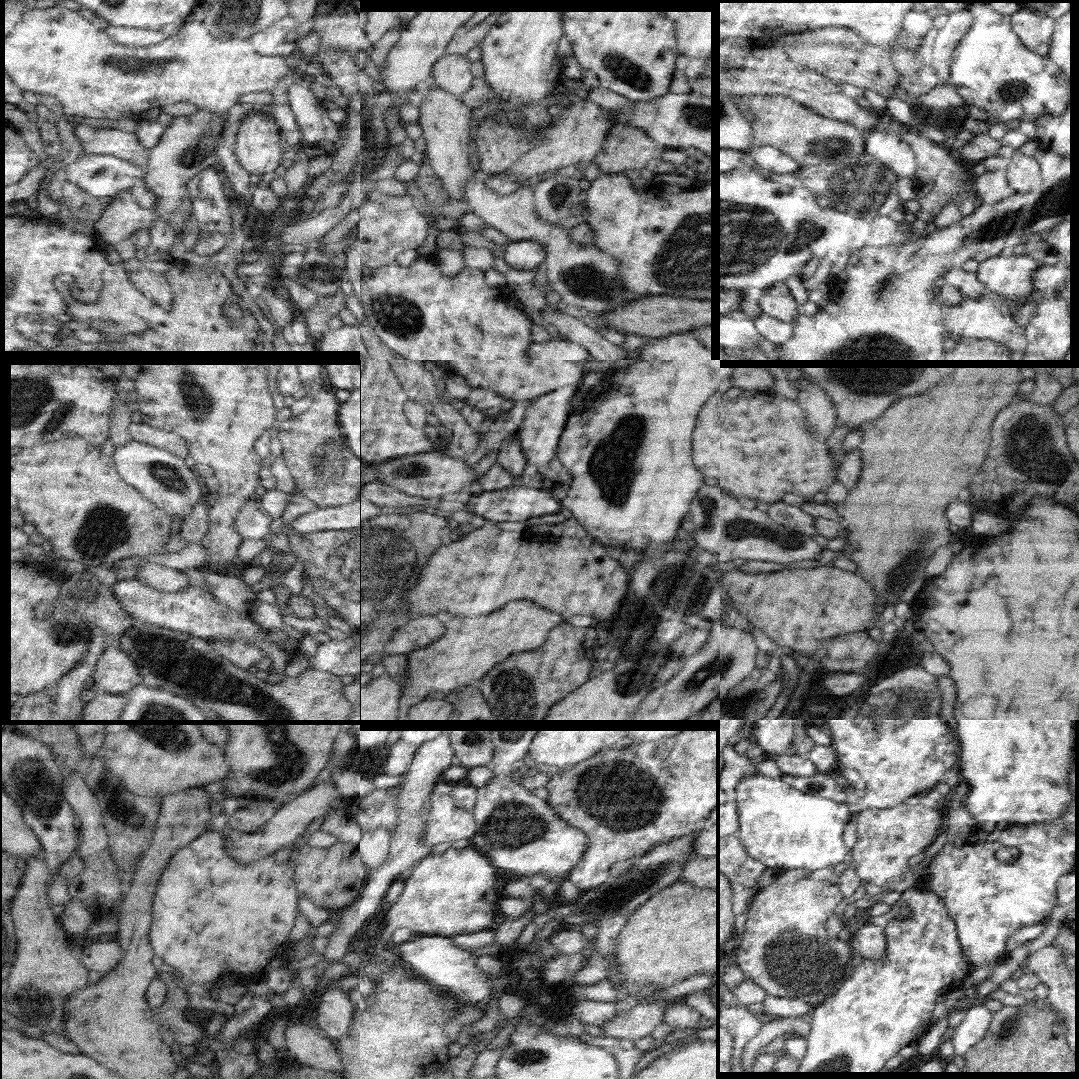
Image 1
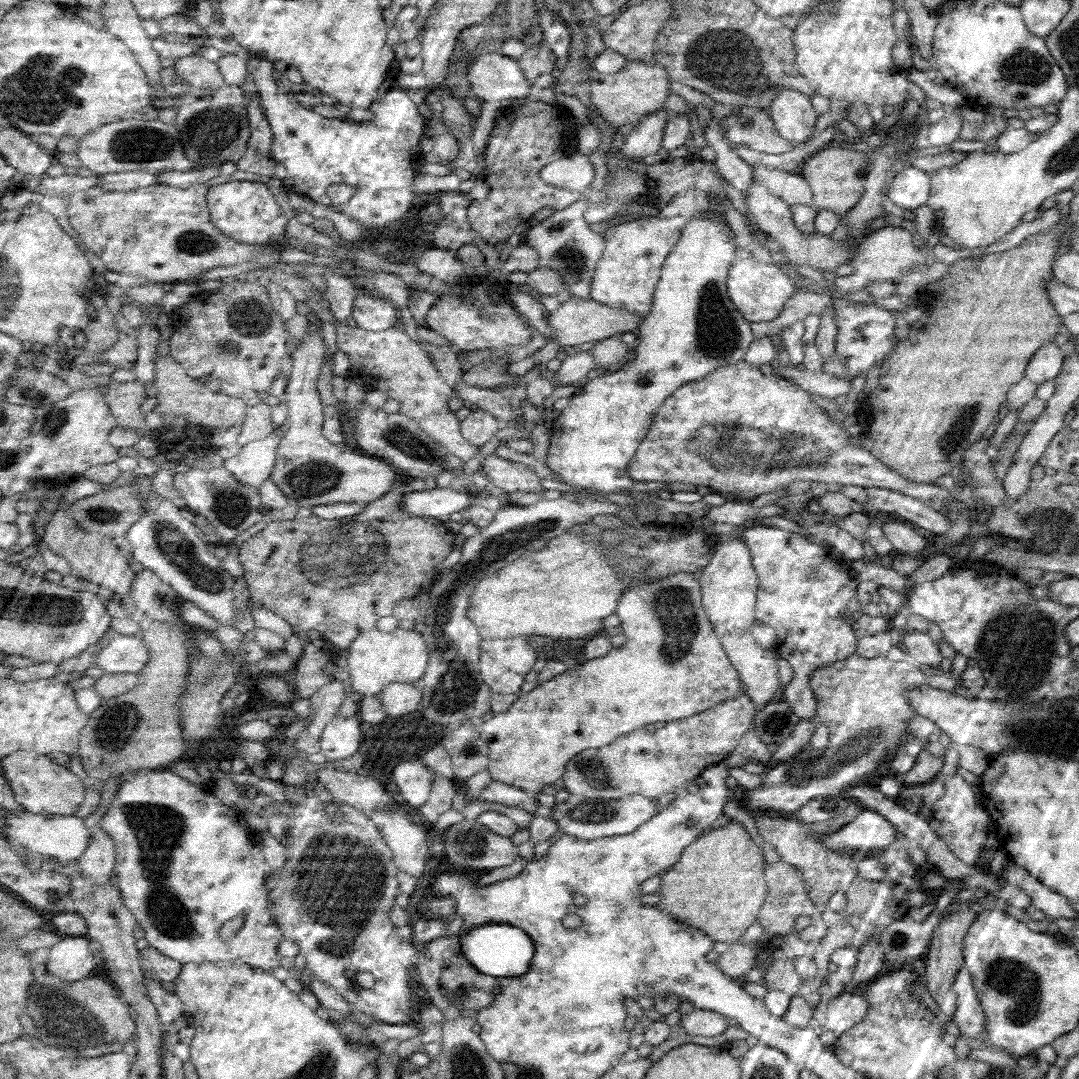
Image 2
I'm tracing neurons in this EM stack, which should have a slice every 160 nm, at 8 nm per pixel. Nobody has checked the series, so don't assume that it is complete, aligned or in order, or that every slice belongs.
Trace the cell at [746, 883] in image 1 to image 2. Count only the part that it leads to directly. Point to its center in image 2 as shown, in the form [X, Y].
[787, 899]

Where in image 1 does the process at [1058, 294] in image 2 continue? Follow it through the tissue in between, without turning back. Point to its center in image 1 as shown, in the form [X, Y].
[1010, 278]

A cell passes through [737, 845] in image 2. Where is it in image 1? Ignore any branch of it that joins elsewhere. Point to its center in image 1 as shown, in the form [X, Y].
[681, 933]

